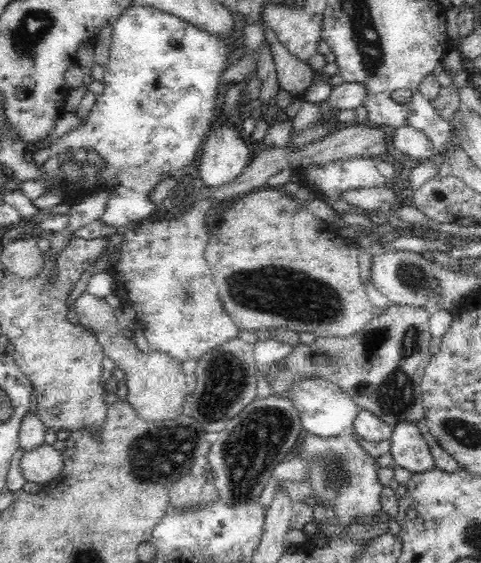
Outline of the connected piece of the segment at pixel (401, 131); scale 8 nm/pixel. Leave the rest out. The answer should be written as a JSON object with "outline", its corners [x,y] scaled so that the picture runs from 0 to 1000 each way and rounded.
{"outline":[[[850,224],[821,227],[813,234],[813,254],[834,272],[850,275],[863,290],[886,286],[906,275],[900,256],[884,234]]]}

